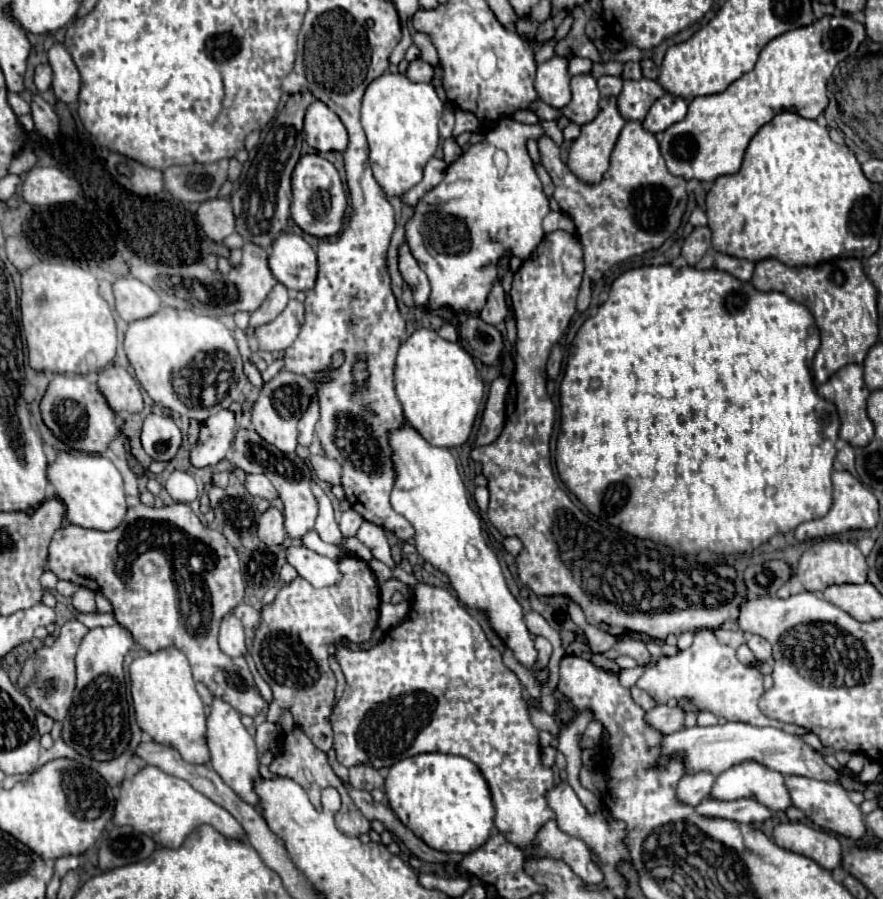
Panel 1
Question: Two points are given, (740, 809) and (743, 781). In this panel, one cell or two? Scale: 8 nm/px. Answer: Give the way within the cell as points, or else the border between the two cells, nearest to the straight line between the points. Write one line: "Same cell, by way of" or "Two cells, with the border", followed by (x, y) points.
Two cells, with the border (709, 798), (720, 801), (735, 801), (738, 799), (752, 798), (757, 800), (759, 804), (766, 806), (772, 813), (776, 815)

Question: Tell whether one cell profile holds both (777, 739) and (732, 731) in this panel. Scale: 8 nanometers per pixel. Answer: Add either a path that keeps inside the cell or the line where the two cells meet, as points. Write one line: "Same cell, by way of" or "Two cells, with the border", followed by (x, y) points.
Same cell, by way of (777, 742)

